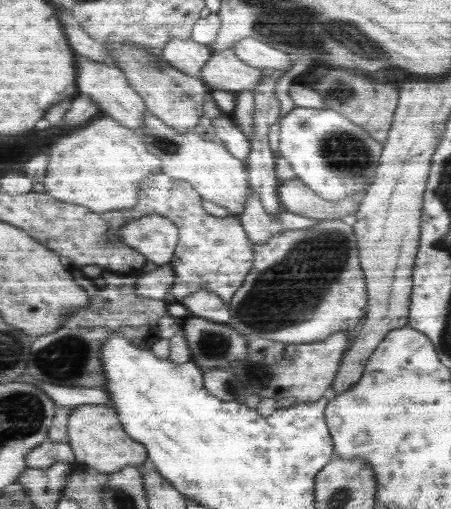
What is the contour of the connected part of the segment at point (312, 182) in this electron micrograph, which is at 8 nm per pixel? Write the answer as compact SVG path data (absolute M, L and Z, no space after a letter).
M295 107L283 116L279 128L279 154L289 162L296 177L312 191L330 201L365 194L377 176L383 144L333 109Z

